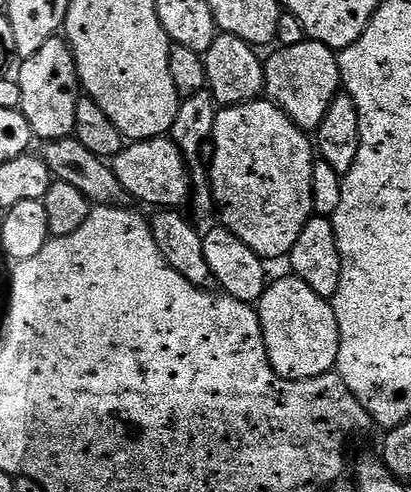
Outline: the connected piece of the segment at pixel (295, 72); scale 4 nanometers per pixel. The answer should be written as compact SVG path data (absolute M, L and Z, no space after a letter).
M305 40L301 44L279 46L272 49L271 52L271 55L266 55L263 64L263 85L266 97L274 102L279 109L284 110L300 130L304 132L318 131L333 104L333 100L341 93L339 60L336 51L330 50L328 46L320 42Z

